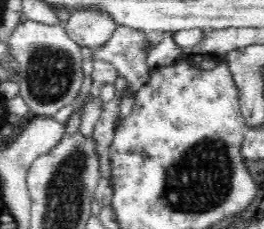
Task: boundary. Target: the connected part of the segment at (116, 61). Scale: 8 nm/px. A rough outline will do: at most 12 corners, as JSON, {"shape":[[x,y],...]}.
{"shape":[[119,26],[93,50],[126,77],[132,96],[152,71],[144,31]]}

